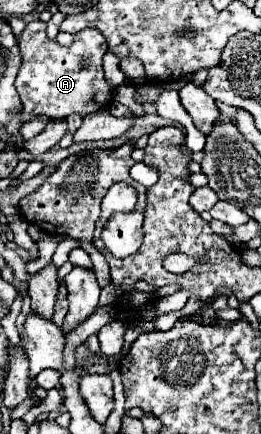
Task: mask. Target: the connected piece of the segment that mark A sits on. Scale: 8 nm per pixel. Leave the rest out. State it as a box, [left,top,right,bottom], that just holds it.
[16,19,114,123]

